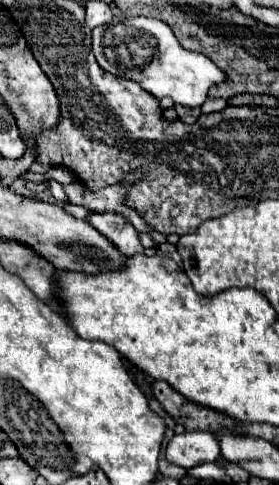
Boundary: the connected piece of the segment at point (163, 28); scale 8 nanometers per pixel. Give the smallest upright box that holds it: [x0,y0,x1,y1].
[93,17,227,109]

